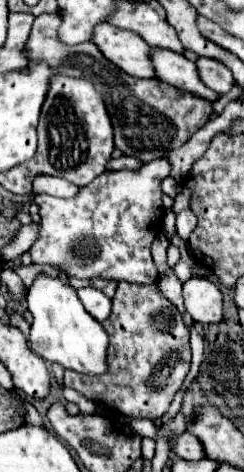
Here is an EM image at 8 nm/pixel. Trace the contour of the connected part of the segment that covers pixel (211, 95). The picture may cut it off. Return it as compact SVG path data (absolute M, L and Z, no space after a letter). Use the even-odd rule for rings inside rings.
M152 48L152 62L158 72L158 78L170 86L176 86L180 90L186 90L194 96L202 96L210 102L216 102L220 94L214 90L206 88L198 76L198 68L194 62L190 62L186 56L170 52L170 50L160 50Z

